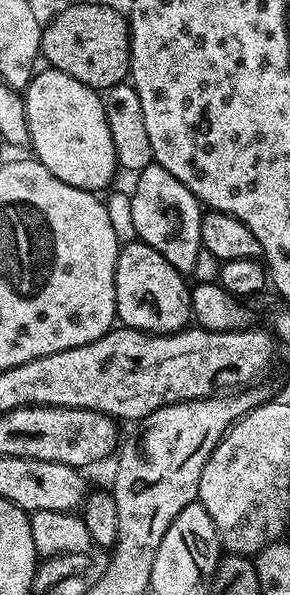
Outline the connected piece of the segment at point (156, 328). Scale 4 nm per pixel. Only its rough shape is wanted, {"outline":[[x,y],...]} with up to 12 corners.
{"outline":[[132,240],[117,256],[123,326],[177,334],[192,321],[188,279]]}

